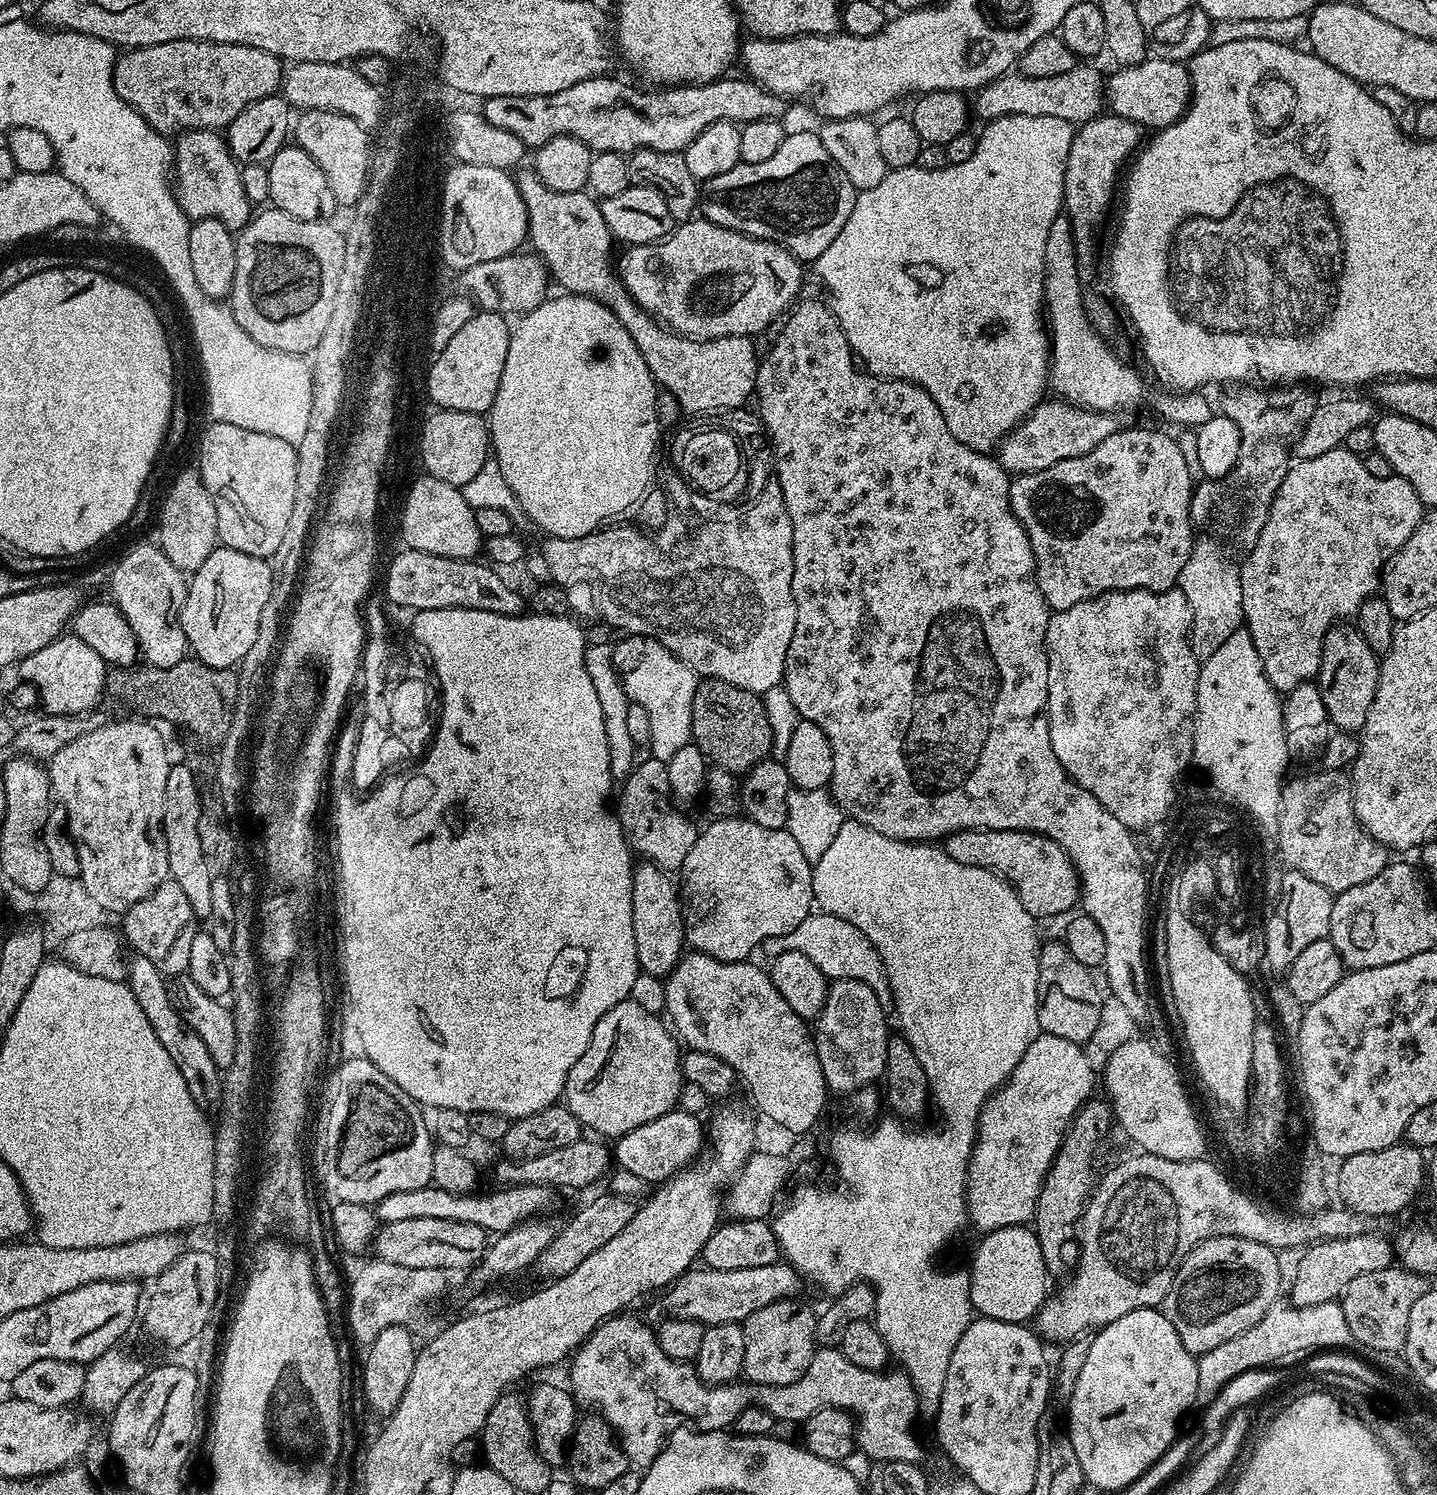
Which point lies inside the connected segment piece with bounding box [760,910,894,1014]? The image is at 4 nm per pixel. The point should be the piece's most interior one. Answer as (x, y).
(841, 951)

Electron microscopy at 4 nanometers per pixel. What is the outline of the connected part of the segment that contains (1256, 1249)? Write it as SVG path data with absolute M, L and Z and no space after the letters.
M1211 1236L1195 1244L1180 1264L1172 1289L1166 1294L1162 1305L1170 1326L1174 1326L1178 1338L1182 1338L1182 1346L1198 1358L1206 1350L1214 1350L1214 1346L1222 1346L1222 1342L1238 1338L1238 1334L1257 1324L1262 1314L1266 1314L1266 1310L1270 1310L1279 1297L1276 1295L1280 1292L1280 1260L1276 1256L1279 1256L1277 1249L1241 1236Z

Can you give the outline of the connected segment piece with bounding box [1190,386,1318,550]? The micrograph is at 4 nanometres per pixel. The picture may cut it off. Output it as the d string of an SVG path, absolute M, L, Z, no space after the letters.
M1260 386L1229 391L1232 393L1223 400L1223 415L1230 417L1242 434L1238 462L1234 462L1230 472L1222 478L1201 479L1193 487L1190 506L1192 522L1197 529L1205 528L1217 536L1213 536L1217 541L1229 540L1241 550L1247 550L1258 542L1258 534L1262 534L1262 526L1266 526L1278 486L1282 484L1282 478L1286 478L1290 467L1290 448L1284 443L1308 427L1308 419L1318 403L1318 396L1308 386L1256 387Z

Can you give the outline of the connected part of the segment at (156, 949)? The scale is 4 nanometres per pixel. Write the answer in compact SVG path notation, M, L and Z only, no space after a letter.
M171 878L159 884L146 898L142 898L142 902L130 906L123 913L122 920L123 939L135 955L150 958L150 962L154 962L154 966L158 966L158 970L166 978L187 973L190 966L190 945L194 943L198 921L194 910L190 910L186 894L182 894L182 890Z

